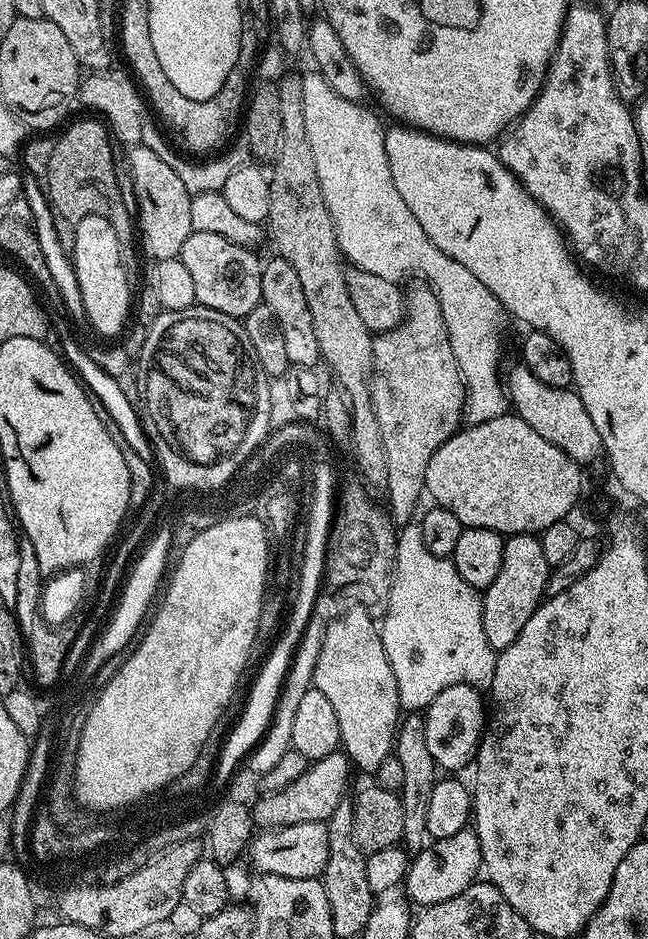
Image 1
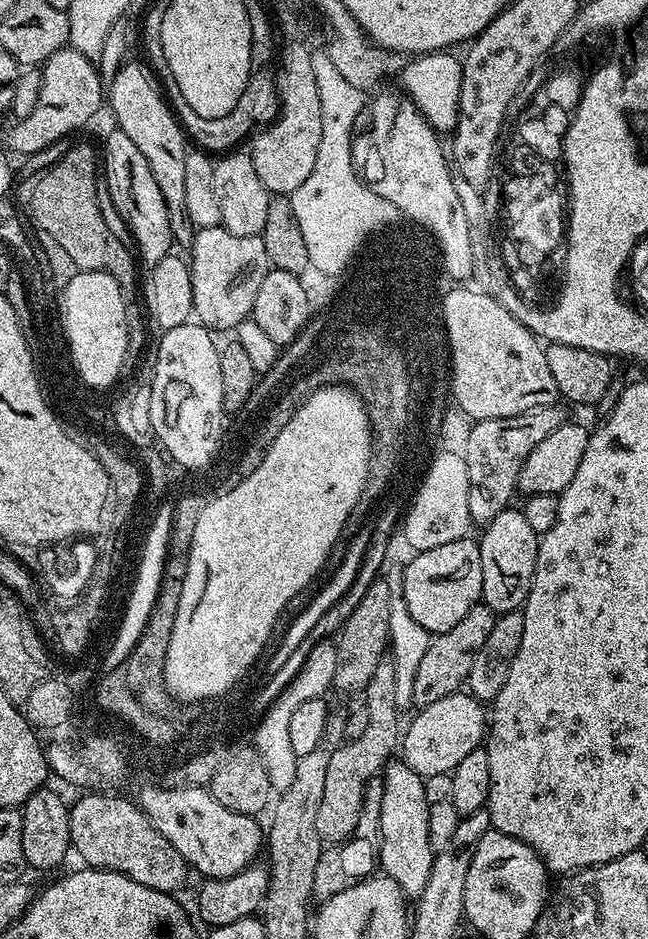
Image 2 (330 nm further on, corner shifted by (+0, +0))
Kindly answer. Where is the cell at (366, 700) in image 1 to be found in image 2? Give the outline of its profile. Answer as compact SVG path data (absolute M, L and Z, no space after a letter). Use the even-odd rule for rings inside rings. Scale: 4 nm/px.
M393 758L384 766L382 773L384 782L384 793L382 794L382 806L380 807L380 840L378 836L378 864L383 875L388 876L394 882L398 882L401 893L408 898L417 898L429 881L433 851L430 846L430 822L428 821L428 803L426 802L426 786L424 777L419 776L416 771L403 759Z

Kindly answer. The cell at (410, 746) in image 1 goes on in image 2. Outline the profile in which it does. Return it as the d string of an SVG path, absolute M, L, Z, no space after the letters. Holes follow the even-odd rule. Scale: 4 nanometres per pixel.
M481 602L466 610L466 615L454 626L450 626L450 630L435 633L429 639L426 654L422 654L422 662L418 662L418 671L412 679L413 705L423 706L438 702L438 698L446 698L465 687L470 666L474 666L474 654L482 650L482 642L486 642L496 618L497 613Z

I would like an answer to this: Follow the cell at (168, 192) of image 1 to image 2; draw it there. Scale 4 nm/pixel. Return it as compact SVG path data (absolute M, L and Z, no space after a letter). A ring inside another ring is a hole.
M112 130L104 140L102 180L106 185L107 199L108 196L112 199L117 214L124 219L124 224L132 235L131 243L135 251L149 263L169 256L173 251L174 241L170 230L170 214L166 210L166 198L162 198L162 190L158 190L158 182L150 172L150 162L142 158L142 150L138 150L138 146L134 146L134 142L130 142L130 138L126 138L126 134L118 130Z

